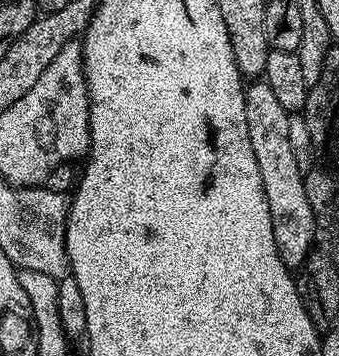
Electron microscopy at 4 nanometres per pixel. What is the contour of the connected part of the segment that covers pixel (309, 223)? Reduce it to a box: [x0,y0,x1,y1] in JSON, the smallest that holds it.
[245,81,314,269]

